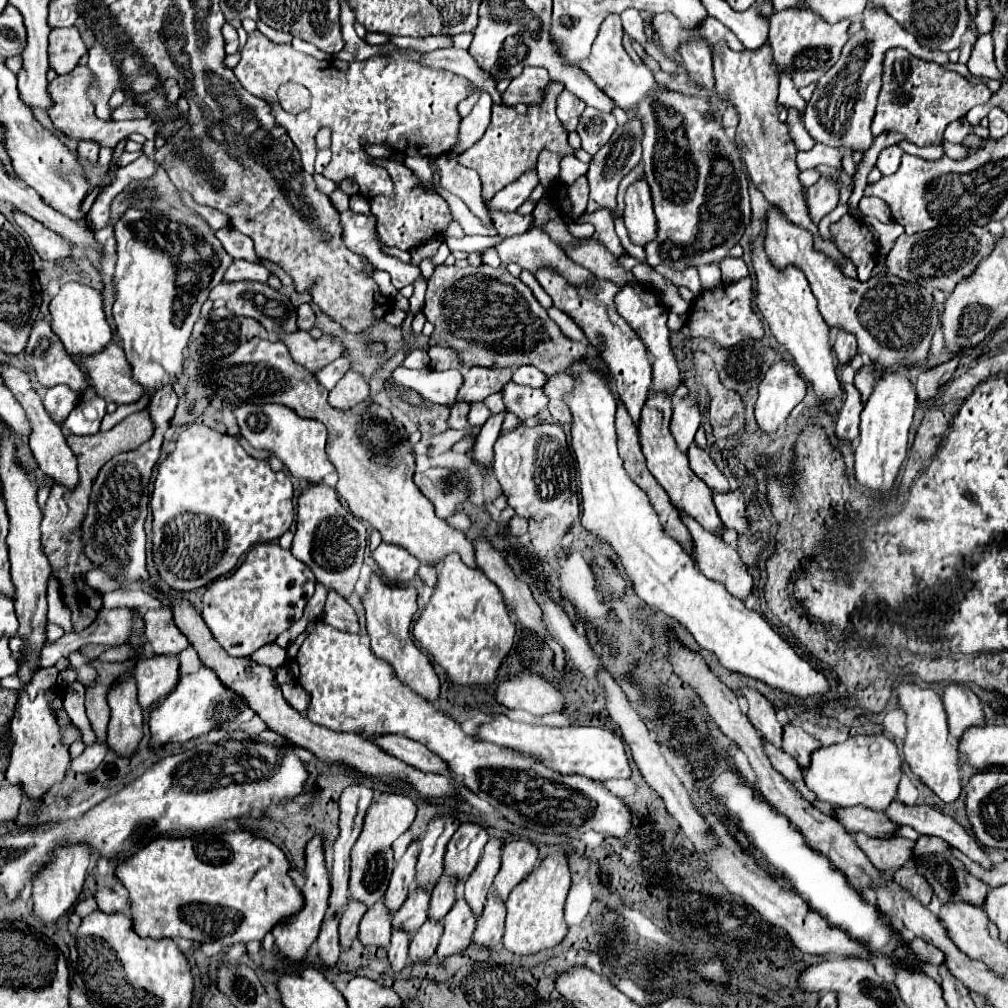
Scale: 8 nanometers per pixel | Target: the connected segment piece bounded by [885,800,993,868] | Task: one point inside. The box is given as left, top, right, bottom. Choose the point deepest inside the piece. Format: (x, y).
(926, 820)

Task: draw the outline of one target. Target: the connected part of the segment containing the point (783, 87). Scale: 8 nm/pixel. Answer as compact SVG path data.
M780 71L779 77L778 104L792 106L800 113L803 112L806 107L806 101L799 95L798 90L794 86L791 75L788 73L786 74L784 71Z

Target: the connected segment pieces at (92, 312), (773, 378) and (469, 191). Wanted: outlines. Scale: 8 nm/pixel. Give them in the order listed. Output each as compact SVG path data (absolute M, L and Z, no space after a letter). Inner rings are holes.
M67 282L67 284L61 286L59 294L51 300L49 312L51 312L53 330L57 332L57 336L65 344L65 350L71 354L75 364L85 372L85 376L89 380L89 372L81 364L81 358L101 352L113 340L113 330L111 330L109 322L105 318L105 312L103 312L101 292L91 288L91 286L83 286L83 284L77 284L77 282Z
M777 360L759 386L759 400L755 406L755 416L763 434L775 436L777 428L785 424L787 416L805 394L807 382L797 374L793 364Z
M445 154L441 160L435 162L435 166L441 172L441 186L449 192L457 194L469 210L481 218L485 224L491 224L483 198L481 198L481 180L475 170L469 170L457 162L457 154Z

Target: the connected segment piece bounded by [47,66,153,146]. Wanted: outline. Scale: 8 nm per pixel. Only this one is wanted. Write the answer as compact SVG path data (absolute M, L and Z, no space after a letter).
M75 66L69 74L55 78L49 84L49 94L53 100L53 108L49 108L49 118L53 120L55 128L65 132L69 138L75 140L95 140L101 146L115 146L119 140L123 140L127 134L139 132L139 128L133 128L131 124L153 124L149 118L143 120L127 120L127 122L103 122L95 116L95 106L87 96L89 84L93 80L93 72L89 72L89 66Z

